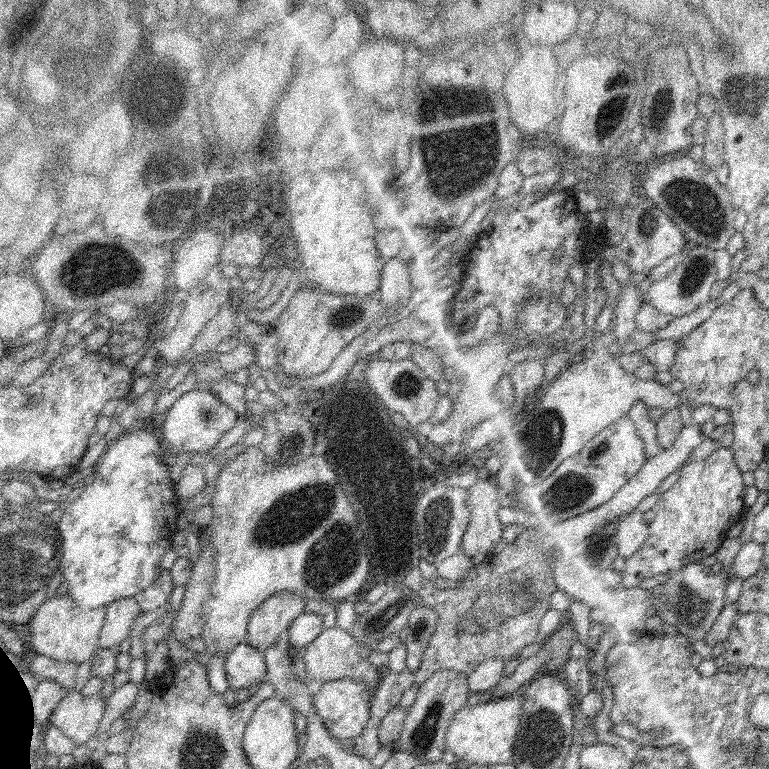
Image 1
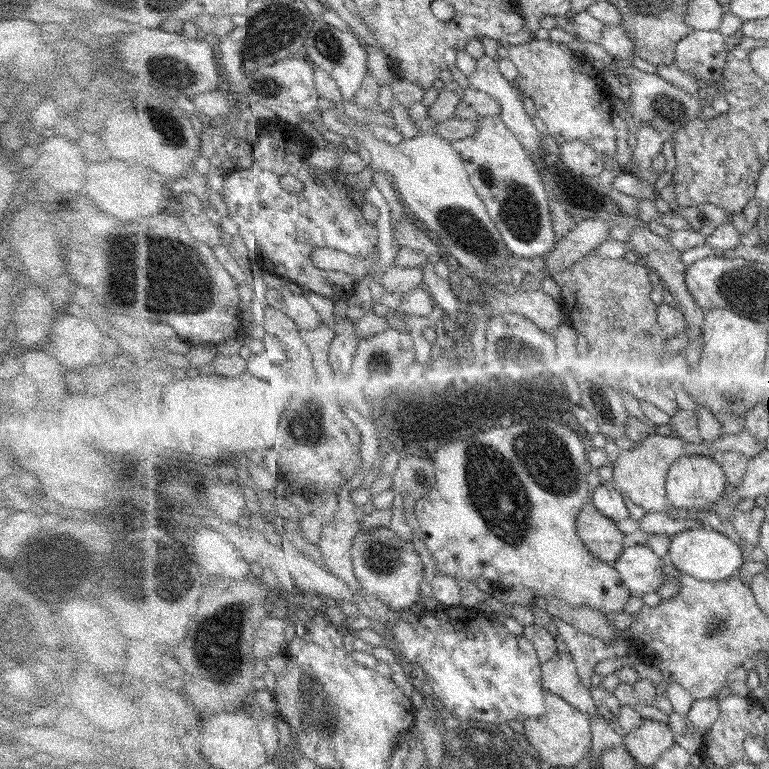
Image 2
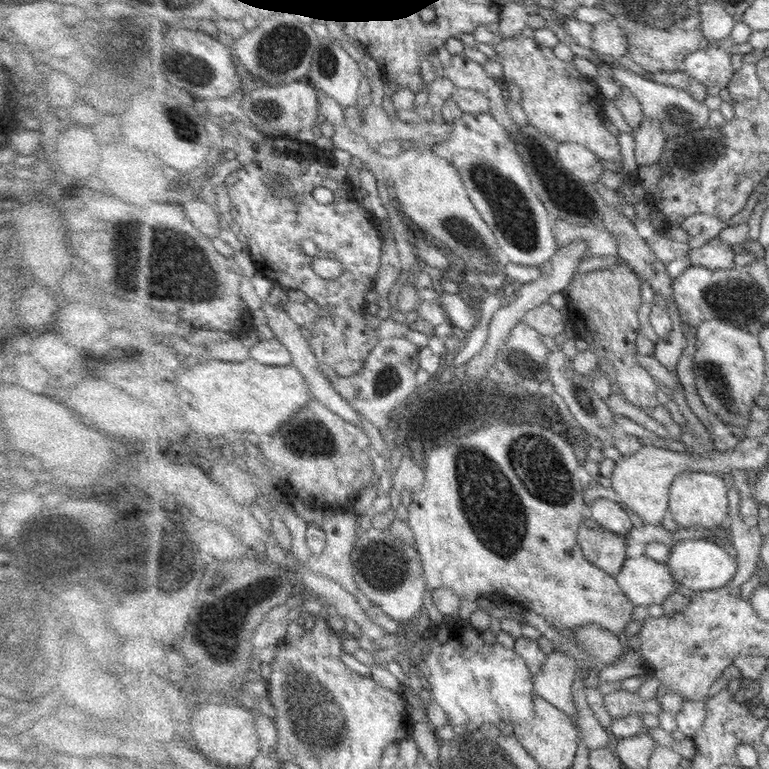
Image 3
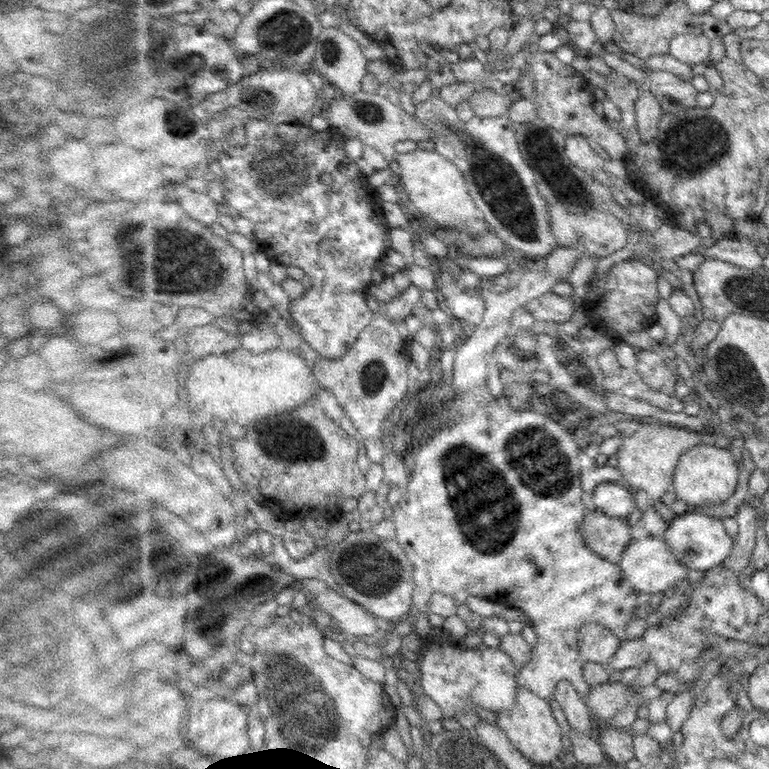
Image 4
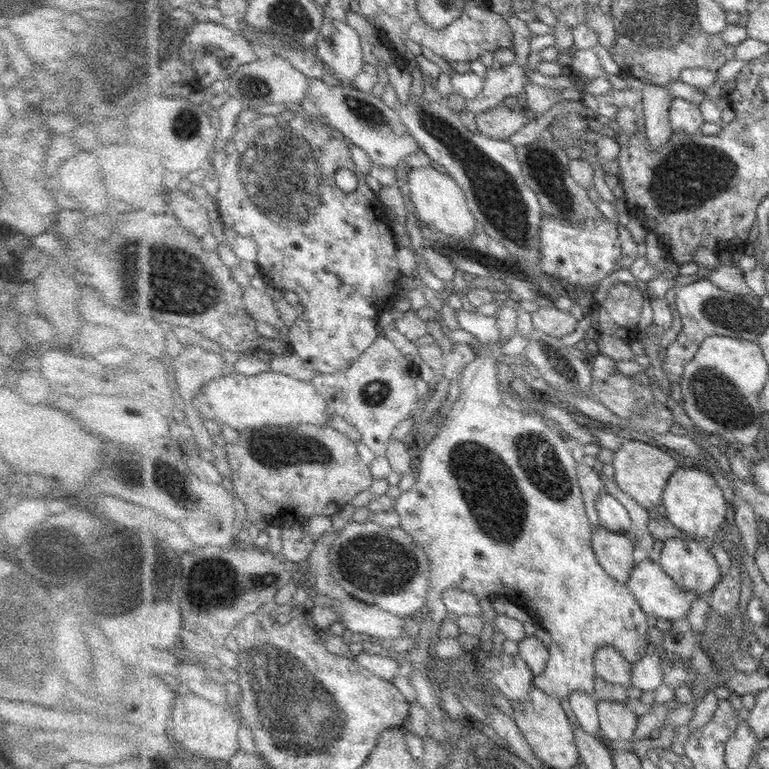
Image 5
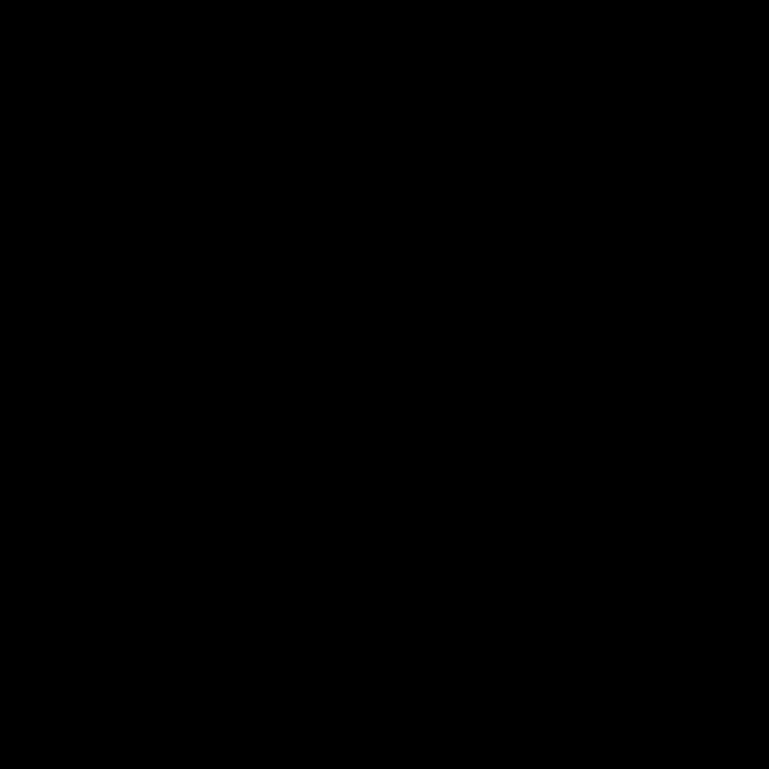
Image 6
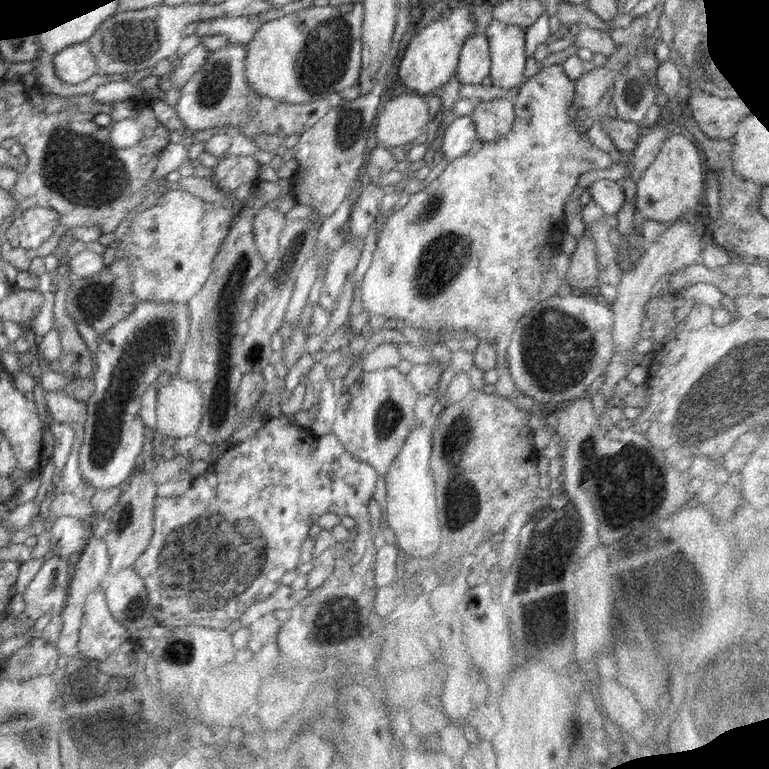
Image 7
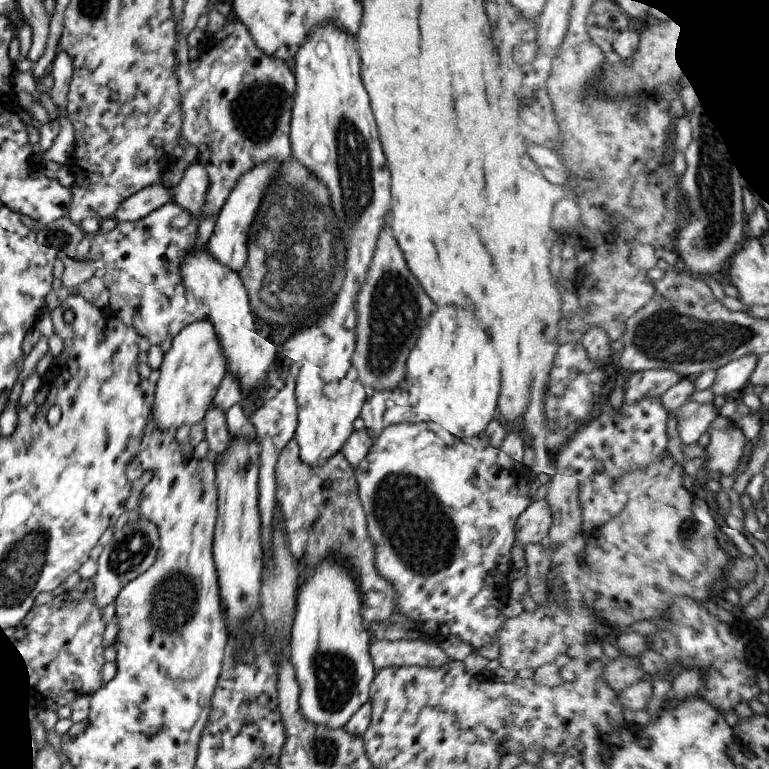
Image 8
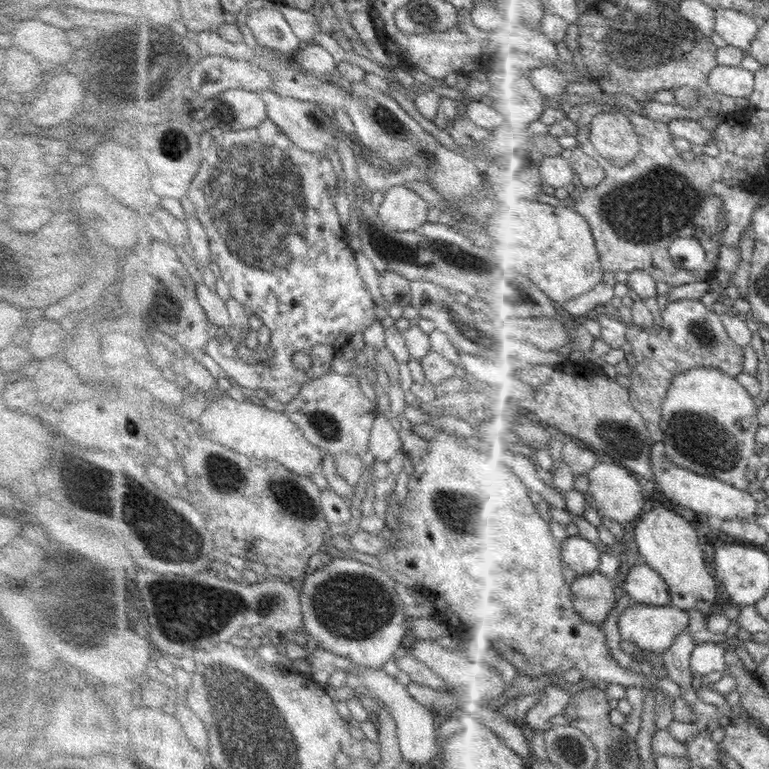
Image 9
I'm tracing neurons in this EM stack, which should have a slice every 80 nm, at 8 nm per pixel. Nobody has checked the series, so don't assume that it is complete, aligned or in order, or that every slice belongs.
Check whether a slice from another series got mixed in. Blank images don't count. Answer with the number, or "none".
8

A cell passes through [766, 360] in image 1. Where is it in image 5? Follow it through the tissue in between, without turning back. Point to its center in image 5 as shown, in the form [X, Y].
[392, 8]

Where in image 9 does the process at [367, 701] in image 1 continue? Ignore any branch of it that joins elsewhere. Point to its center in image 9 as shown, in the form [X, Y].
[670, 544]

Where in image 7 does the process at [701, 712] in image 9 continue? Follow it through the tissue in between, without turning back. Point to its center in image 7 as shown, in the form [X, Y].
[521, 10]

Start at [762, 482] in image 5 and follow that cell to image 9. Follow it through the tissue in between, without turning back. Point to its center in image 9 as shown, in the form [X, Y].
[706, 497]

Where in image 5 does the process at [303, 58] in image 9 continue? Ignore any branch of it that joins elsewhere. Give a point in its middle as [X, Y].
[340, 51]

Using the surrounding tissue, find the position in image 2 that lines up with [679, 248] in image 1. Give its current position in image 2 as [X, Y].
[305, 59]

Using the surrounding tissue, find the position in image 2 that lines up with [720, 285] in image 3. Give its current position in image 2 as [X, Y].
[728, 275]

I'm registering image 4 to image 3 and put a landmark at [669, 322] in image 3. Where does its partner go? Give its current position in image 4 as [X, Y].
[695, 312]

